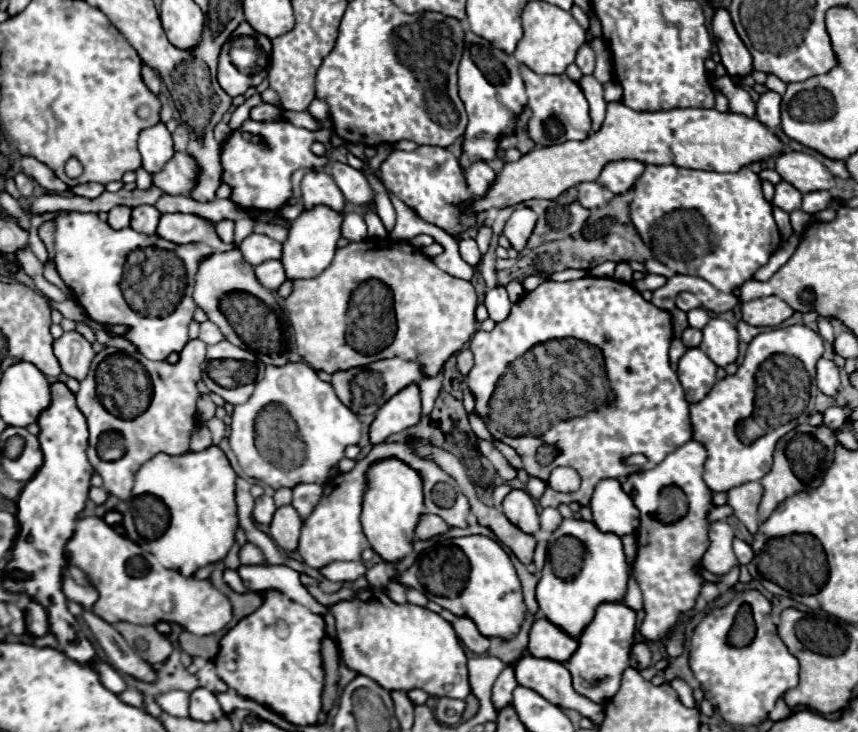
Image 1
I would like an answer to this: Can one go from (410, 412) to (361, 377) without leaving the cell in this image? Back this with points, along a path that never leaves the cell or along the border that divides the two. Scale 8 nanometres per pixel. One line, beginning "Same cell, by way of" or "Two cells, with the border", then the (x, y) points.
Two cells, with the border (372, 417), (388, 400), (392, 399), (392, 396), (403, 391), (404, 388), (411, 387), (412, 384), (418, 385)

